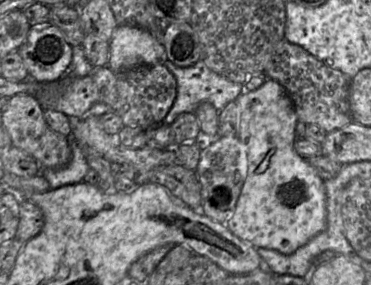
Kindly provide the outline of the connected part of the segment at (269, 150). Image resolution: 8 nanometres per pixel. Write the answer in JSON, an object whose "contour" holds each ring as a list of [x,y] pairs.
{"contour":[[[267,79],[258,89],[245,90],[236,102],[238,137],[246,148],[248,172],[233,214],[225,225],[255,248],[292,254],[326,228],[324,180],[294,149],[298,116],[282,85]]]}

